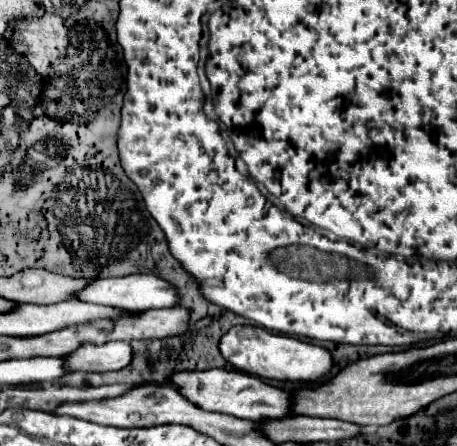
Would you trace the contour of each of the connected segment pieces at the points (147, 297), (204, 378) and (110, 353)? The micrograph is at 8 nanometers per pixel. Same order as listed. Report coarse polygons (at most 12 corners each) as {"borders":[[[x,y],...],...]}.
{"borders":[[[156,275],[92,279],[76,301],[148,311],[174,307],[174,287]],[[226,369],[168,377],[184,399],[238,419],[290,415],[290,393]],[[82,343],[64,355],[68,371],[118,371],[128,343]]]}

